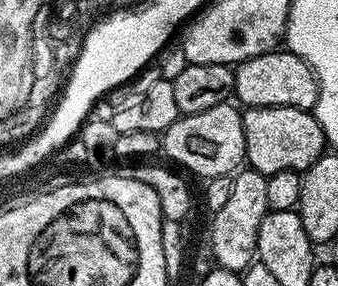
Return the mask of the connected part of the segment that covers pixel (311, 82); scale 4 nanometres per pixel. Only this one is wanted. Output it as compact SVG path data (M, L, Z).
M287 51L259 53L240 62L234 69L234 97L241 106L254 107L298 107L315 110L318 99L318 83L314 71L298 55Z

